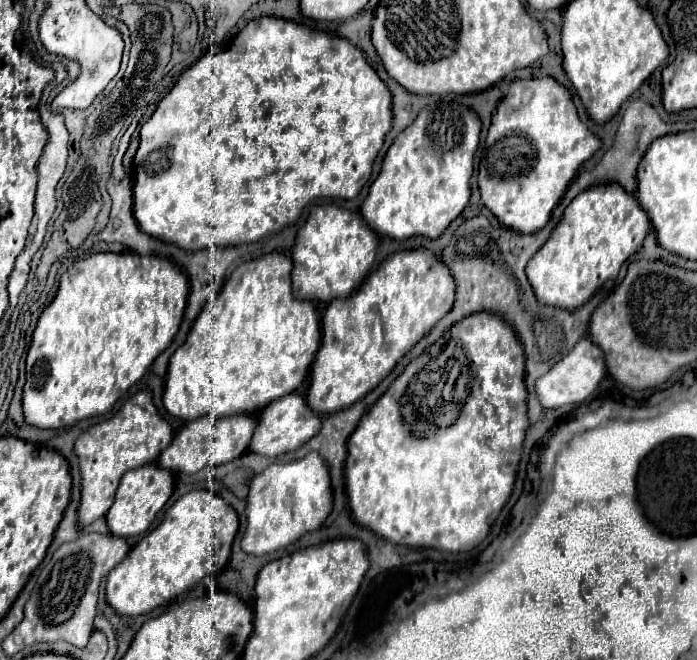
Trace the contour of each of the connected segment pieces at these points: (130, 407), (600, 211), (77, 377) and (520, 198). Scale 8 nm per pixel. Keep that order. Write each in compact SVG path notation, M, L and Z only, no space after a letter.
M140 391L132 399L128 399L120 409L120 419L106 425L92 425L86 433L82 433L74 443L74 453L80 461L82 475L82 499L78 505L78 527L84 529L92 521L104 517L114 503L116 487L122 475L130 469L148 465L156 461L162 449L166 449L172 441L170 425L158 415L152 393Z
M618 183L588 187L572 199L550 239L526 265L526 275L536 299L542 307L582 307L604 281L618 277L618 269L642 247L650 229L650 219L638 199Z
M94 253L78 259L60 279L60 289L42 311L26 357L22 411L26 423L38 429L58 429L80 419L102 415L146 373L154 359L172 343L188 299L188 279L182 269L158 255Z
M552 77L514 81L492 115L486 145L480 155L478 187L482 203L496 215L502 225L520 233L534 233L548 223L552 209L568 189L578 167L588 161L598 147L600 139L594 137L580 121L566 87L556 83Z

